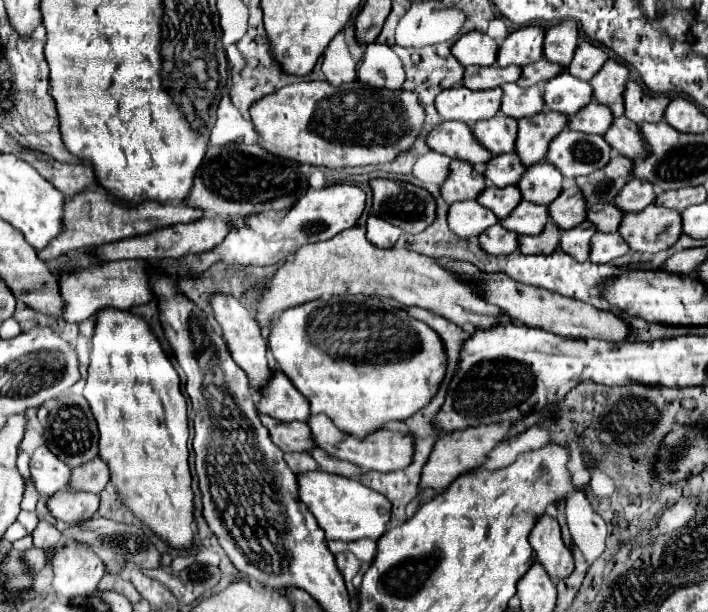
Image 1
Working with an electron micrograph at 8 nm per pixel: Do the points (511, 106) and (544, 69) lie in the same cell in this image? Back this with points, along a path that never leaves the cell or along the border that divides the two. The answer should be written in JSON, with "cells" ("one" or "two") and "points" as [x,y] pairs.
{"cells":"two","points":[[517,83],[522,88],[529,88],[530,86],[535,86],[538,84],[543,85]]}

